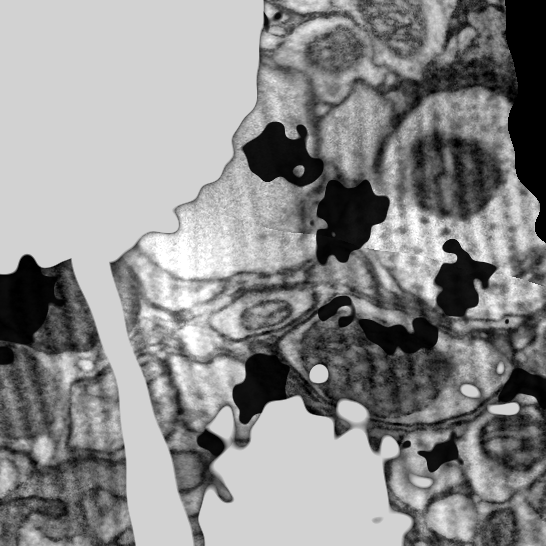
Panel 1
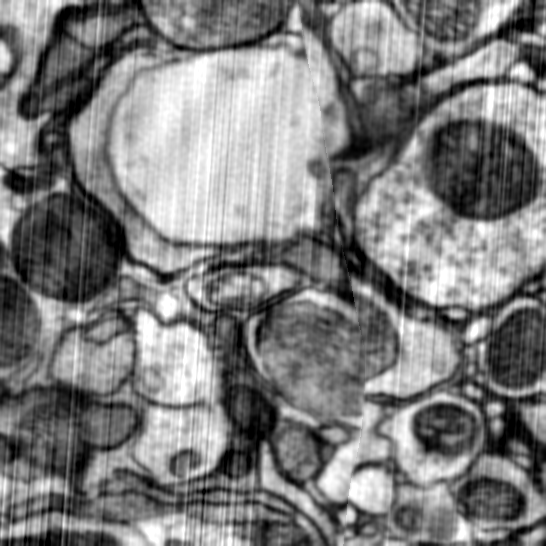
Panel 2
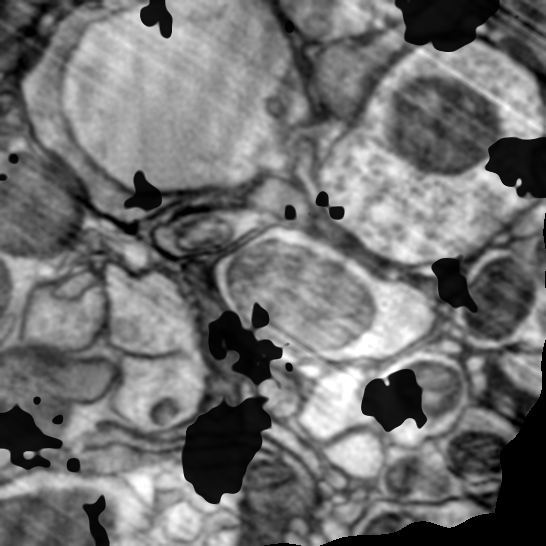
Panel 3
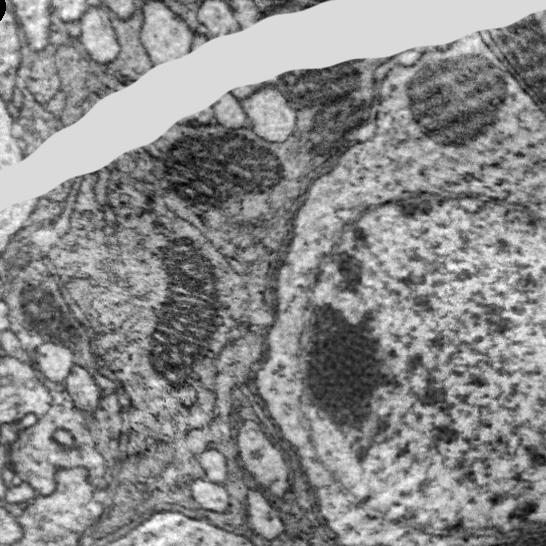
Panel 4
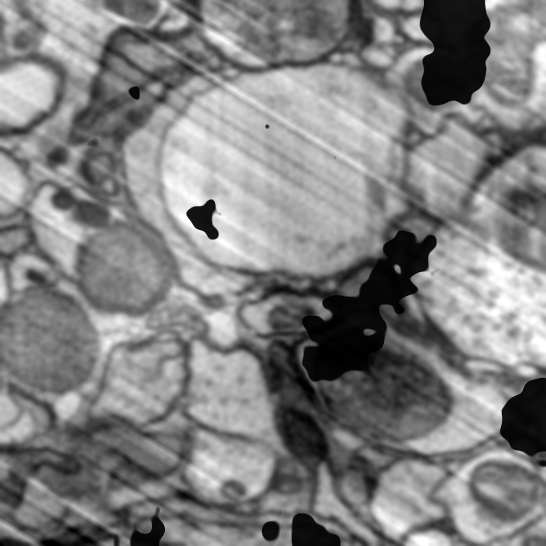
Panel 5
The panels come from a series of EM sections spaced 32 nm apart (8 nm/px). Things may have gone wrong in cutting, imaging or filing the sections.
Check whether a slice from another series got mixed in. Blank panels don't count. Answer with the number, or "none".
4

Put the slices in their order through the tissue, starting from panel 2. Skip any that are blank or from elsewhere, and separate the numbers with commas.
2, 3, 1, 5

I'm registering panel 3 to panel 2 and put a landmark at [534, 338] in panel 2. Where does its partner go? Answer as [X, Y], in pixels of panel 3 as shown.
[509, 288]

